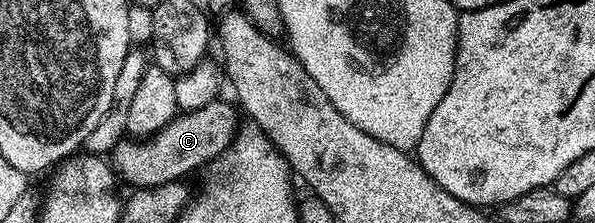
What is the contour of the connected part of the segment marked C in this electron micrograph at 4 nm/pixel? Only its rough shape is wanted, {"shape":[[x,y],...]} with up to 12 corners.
{"shape":[[217,98],[156,135],[126,137],[111,164],[130,188],[184,180],[218,159],[239,111]]}

